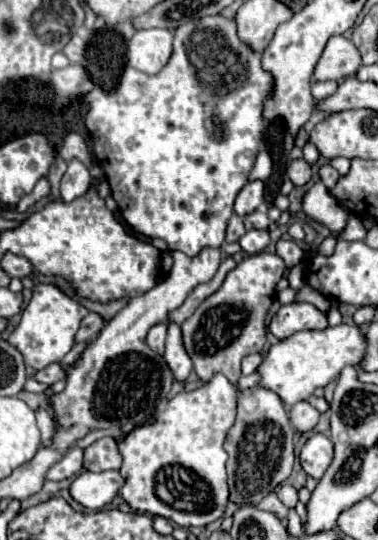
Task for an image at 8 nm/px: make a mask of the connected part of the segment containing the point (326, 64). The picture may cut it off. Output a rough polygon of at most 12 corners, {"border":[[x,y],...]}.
{"border":[[333,36],[313,82],[353,76],[361,58],[351,40]]}

